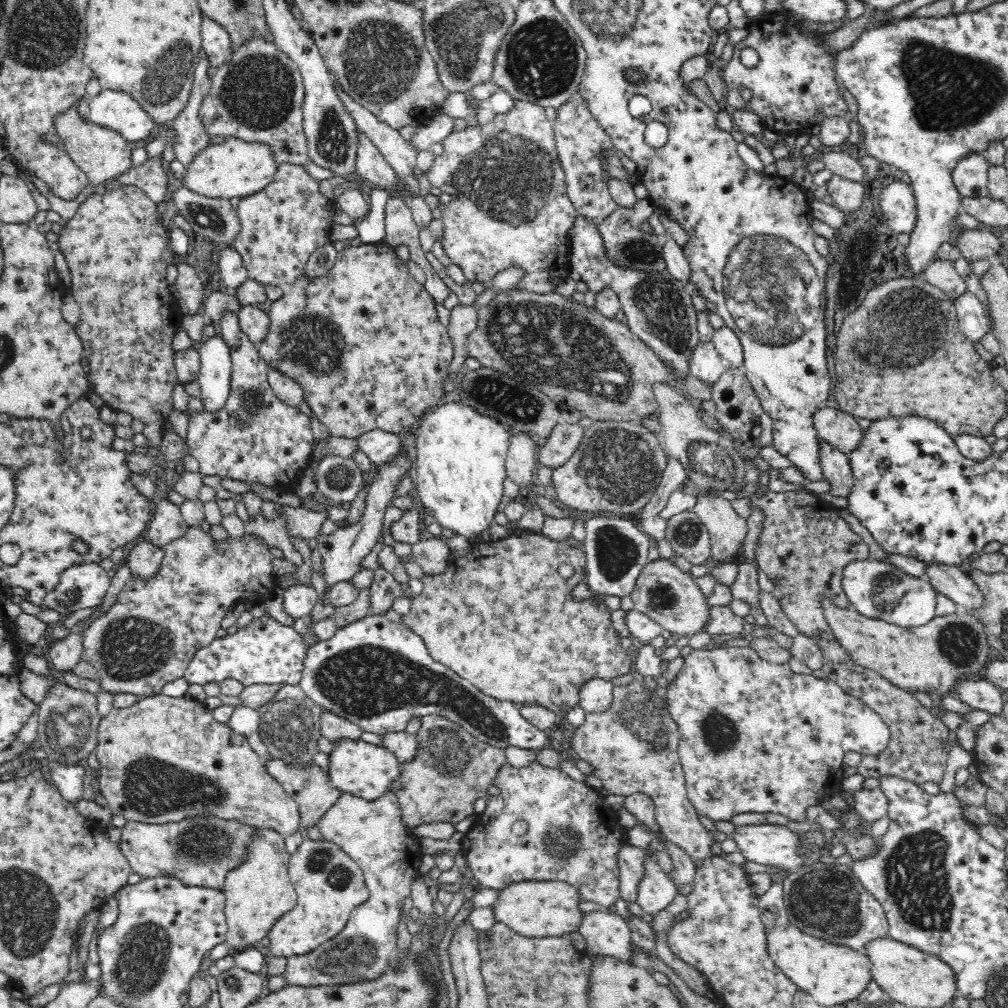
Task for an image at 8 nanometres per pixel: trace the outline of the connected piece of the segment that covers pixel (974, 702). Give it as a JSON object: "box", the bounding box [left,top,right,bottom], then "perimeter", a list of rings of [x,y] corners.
{"box":[956,678,1006,717],"perimeter":[[[964,678],[956,686],[956,696],[971,707],[984,710],[991,716],[1000,717],[1003,714],[1006,699],[1000,695],[996,685],[986,678]]]}

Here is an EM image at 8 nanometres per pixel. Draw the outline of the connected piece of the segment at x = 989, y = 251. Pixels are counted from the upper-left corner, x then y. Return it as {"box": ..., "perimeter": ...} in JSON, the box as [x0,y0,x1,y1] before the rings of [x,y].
{"box":[957,229,1003,265],"perimeter":[[[975,229],[963,233],[957,246],[962,258],[970,265],[982,260],[989,261],[994,256],[1000,256],[1003,250],[1000,238],[987,229],[984,231]]]}

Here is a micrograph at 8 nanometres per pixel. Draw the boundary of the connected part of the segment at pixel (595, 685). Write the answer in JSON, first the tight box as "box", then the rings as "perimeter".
{"box":[580,680,614,714],"perimeter":[[[590,680],[580,688],[580,707],[586,714],[601,714],[611,710],[614,686],[605,680]]]}

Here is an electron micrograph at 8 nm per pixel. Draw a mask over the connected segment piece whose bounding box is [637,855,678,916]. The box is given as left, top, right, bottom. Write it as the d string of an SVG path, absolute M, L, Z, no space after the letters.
M656 855L652 859L646 856L644 867L646 867L646 876L640 882L637 903L643 912L656 916L658 912L666 910L674 902L678 888L660 869Z

